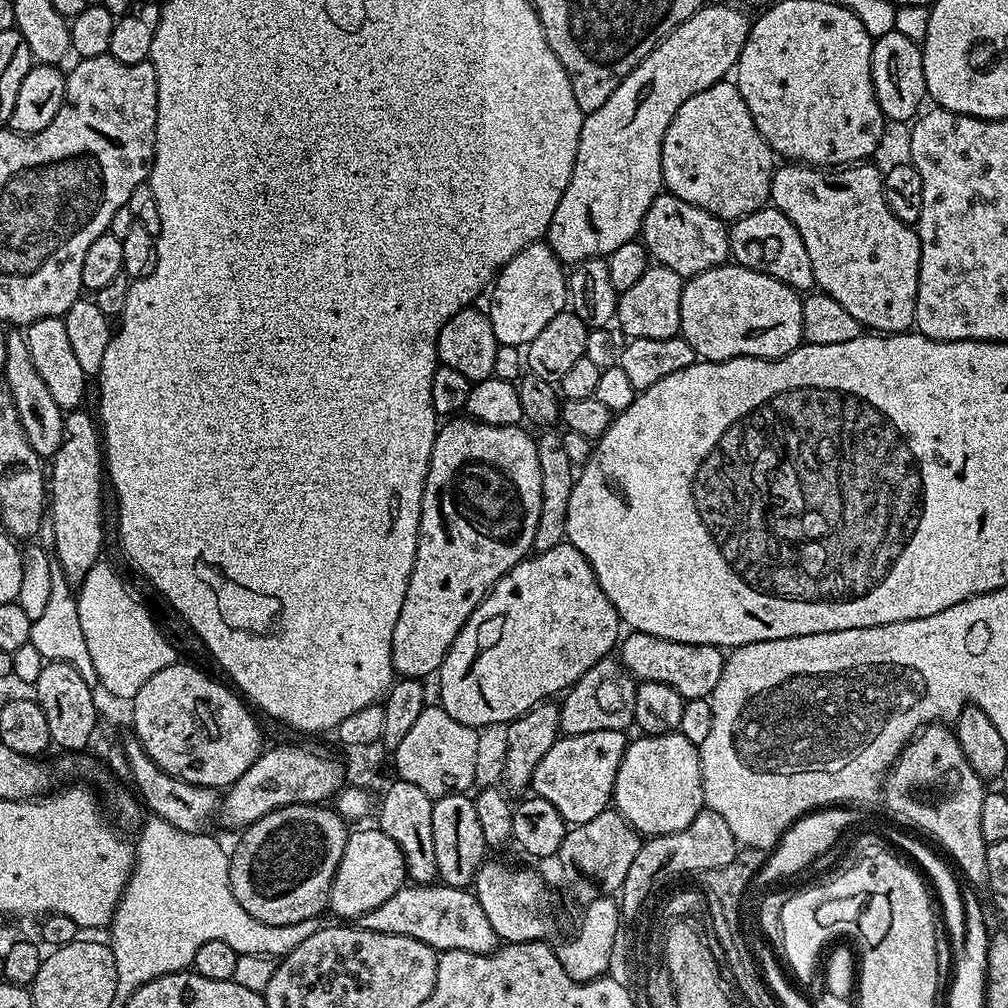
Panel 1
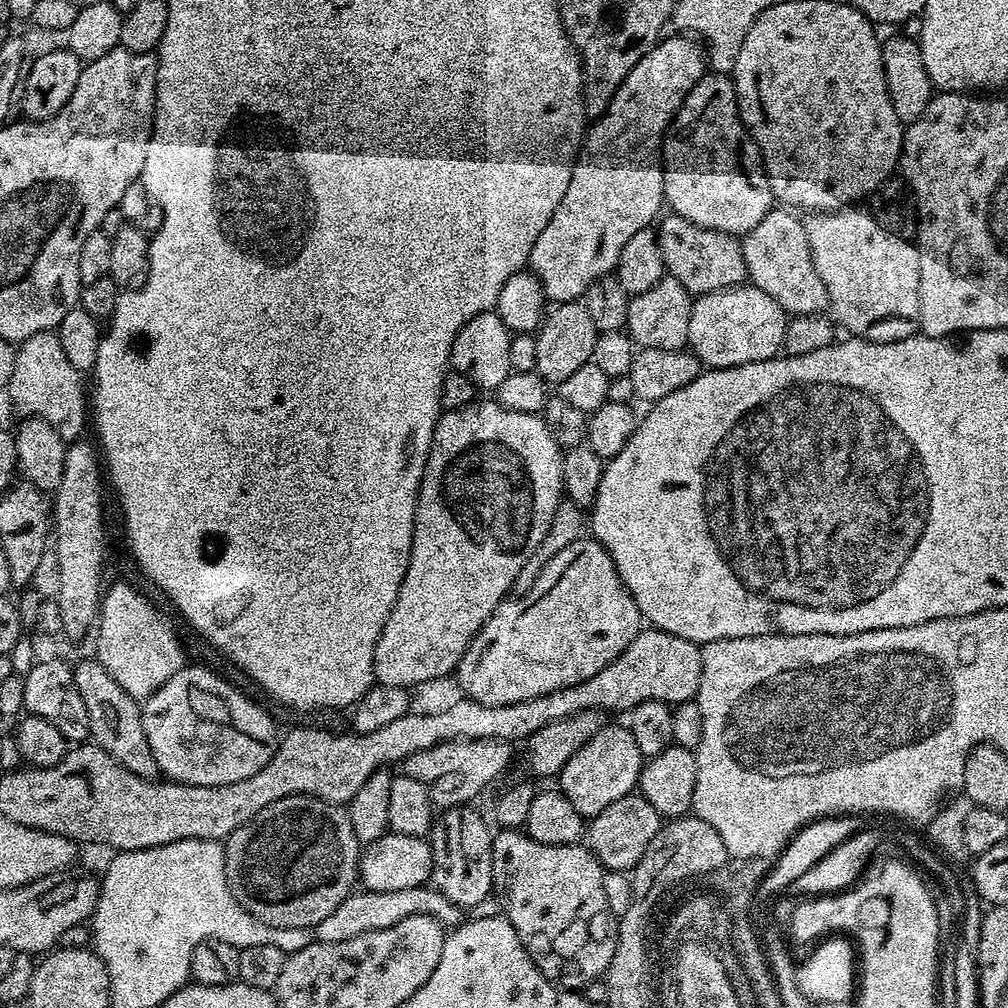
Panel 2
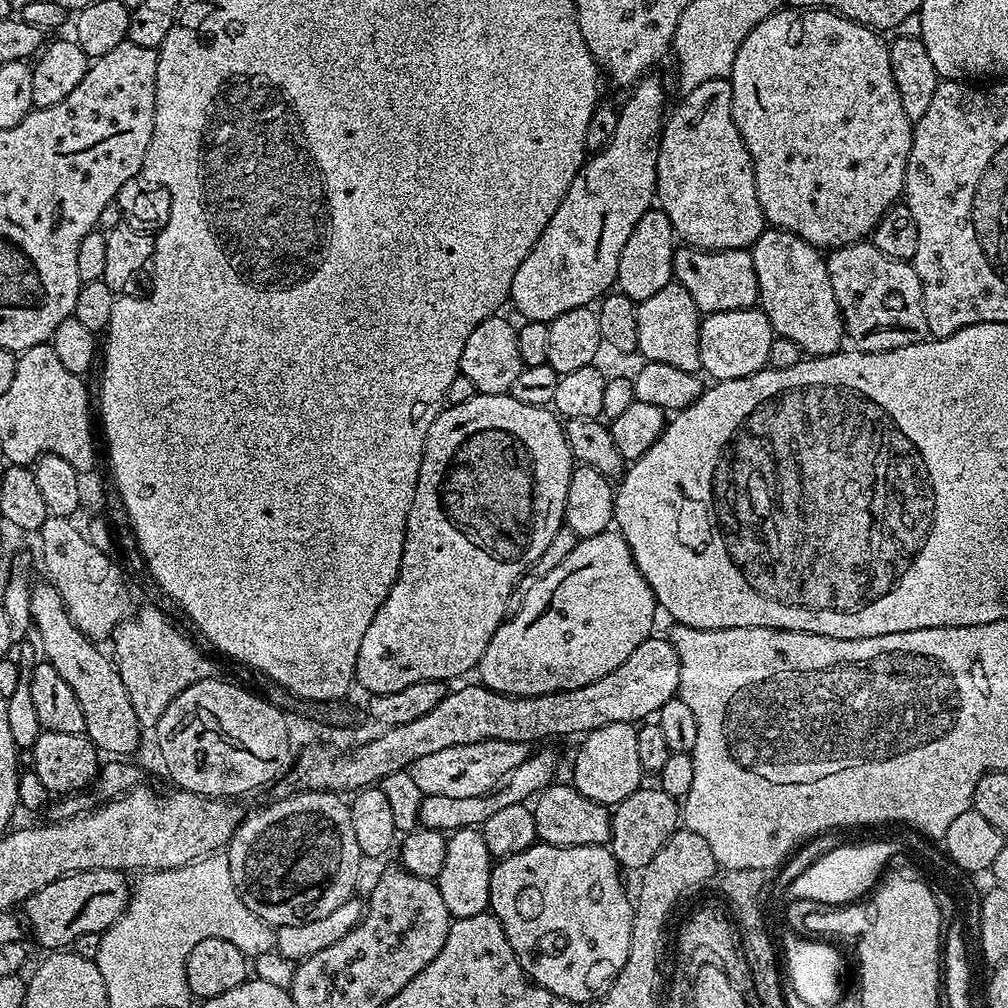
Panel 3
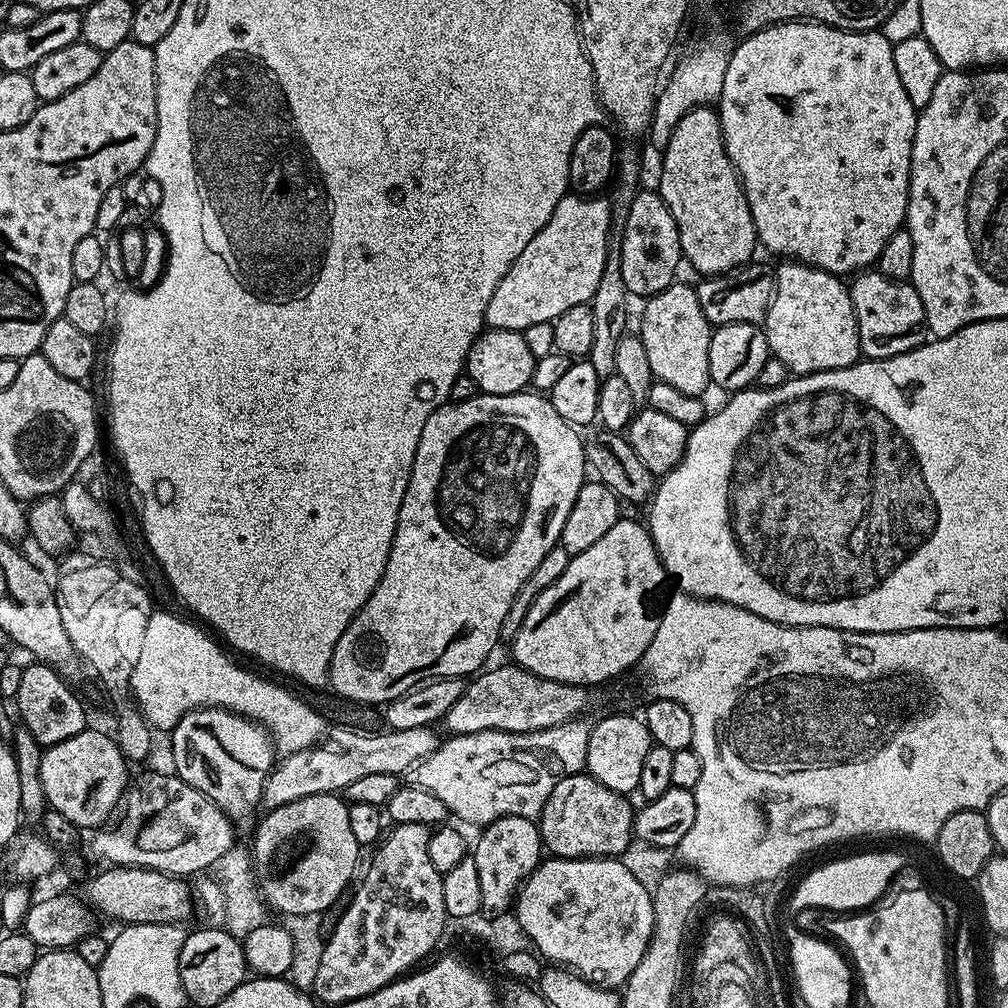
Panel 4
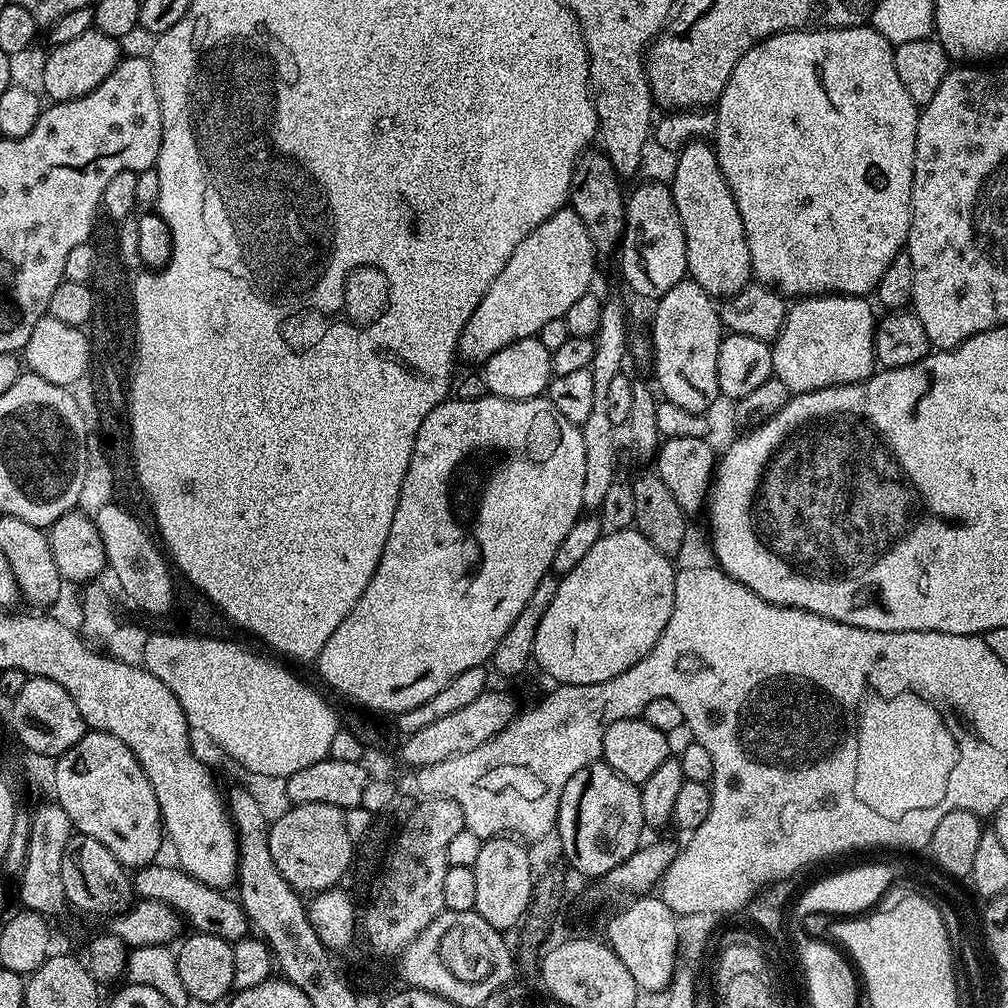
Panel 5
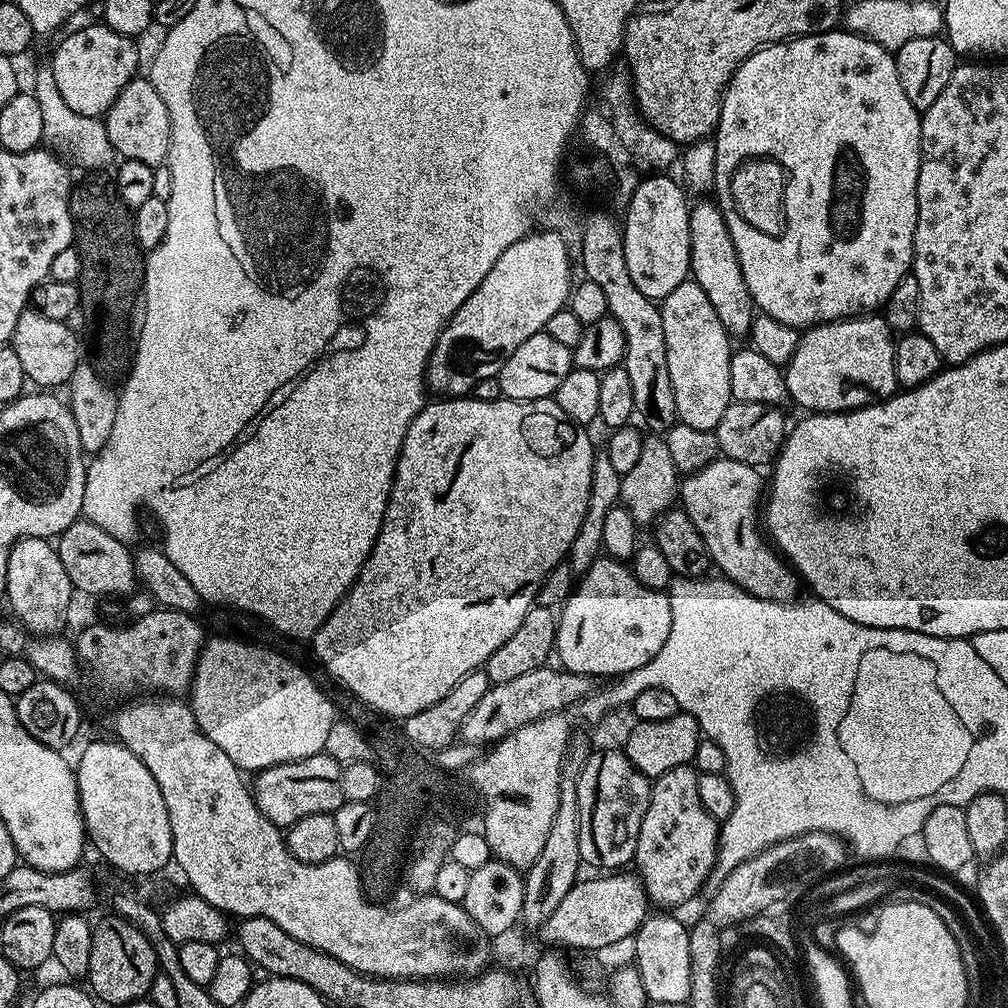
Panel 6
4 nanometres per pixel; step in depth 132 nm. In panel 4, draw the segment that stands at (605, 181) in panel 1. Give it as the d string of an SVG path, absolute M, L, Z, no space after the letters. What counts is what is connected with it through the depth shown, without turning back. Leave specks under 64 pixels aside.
M569 194L554 206L554 214L534 238L514 258L514 266L506 270L506 278L498 282L494 290L494 298L490 298L490 306L486 306L485 325L498 330L514 330L525 332L530 326L538 322L552 322L557 320L570 306L589 303L598 290L598 281L602 279L602 270L606 270L608 257L608 232L612 229L612 206L603 195Z

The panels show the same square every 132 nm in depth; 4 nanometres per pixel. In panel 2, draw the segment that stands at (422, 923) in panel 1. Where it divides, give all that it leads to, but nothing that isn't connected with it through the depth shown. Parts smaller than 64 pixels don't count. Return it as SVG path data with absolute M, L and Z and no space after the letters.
M434 887L411 888L410 890L354 890L338 906L338 910L314 929L315 939L321 944L344 944L350 938L358 938L358 934L366 934L374 930L386 930L386 926L395 926L402 918L410 918L414 914L426 914L439 924L455 926L461 923L462 909L454 906L450 898L446 898Z

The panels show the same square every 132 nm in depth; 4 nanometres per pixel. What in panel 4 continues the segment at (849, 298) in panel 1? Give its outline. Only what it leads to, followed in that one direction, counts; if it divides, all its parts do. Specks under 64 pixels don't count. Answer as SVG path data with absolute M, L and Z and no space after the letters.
M864 270L851 277L848 293L858 322L860 351L867 359L894 358L925 343L926 325L922 298L918 298L918 290L914 290L911 282L891 280L879 270Z

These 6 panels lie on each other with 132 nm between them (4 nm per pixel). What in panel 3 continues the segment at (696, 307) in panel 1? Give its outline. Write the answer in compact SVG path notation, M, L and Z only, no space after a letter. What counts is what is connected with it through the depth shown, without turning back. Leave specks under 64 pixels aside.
M759 307L709 312L700 322L700 367L716 382L753 376L766 367L772 339L770 322Z

